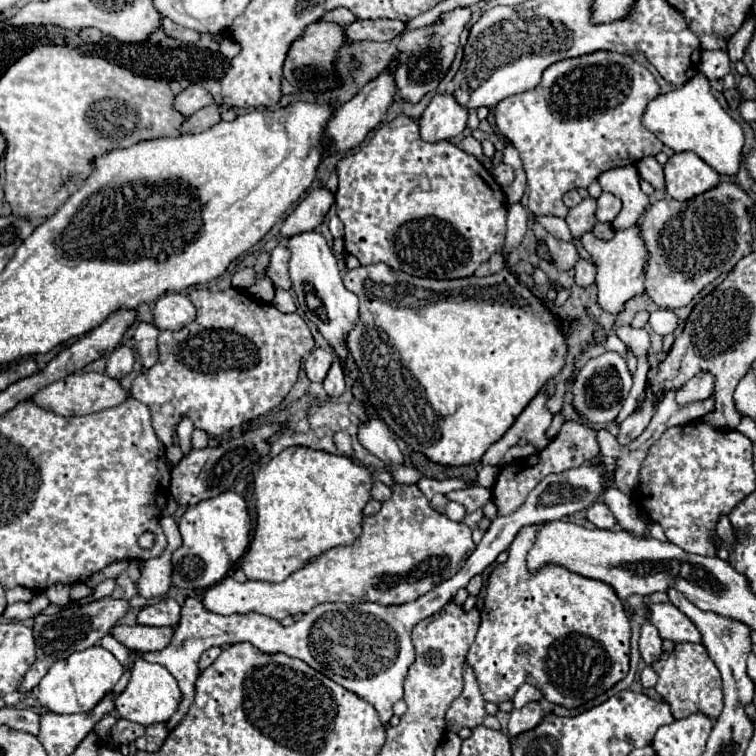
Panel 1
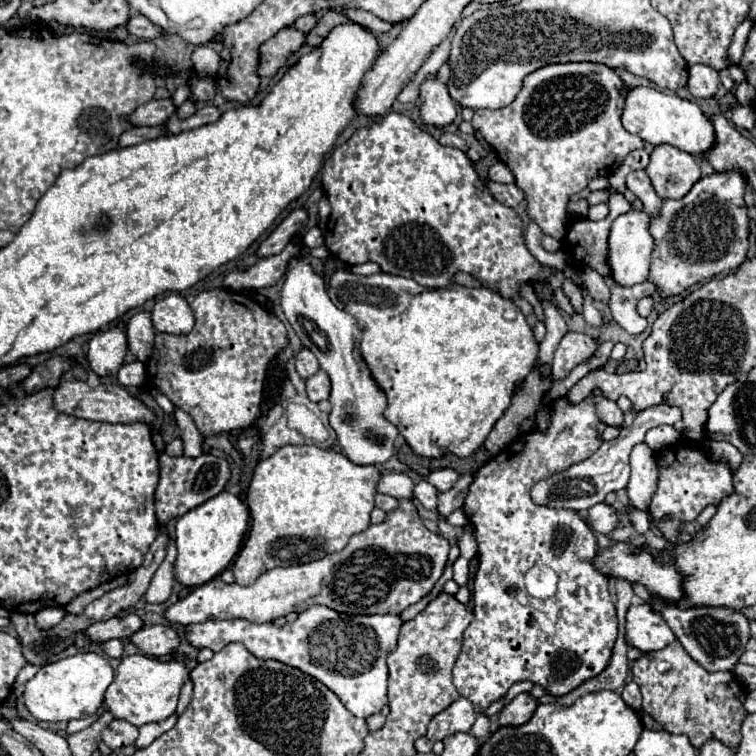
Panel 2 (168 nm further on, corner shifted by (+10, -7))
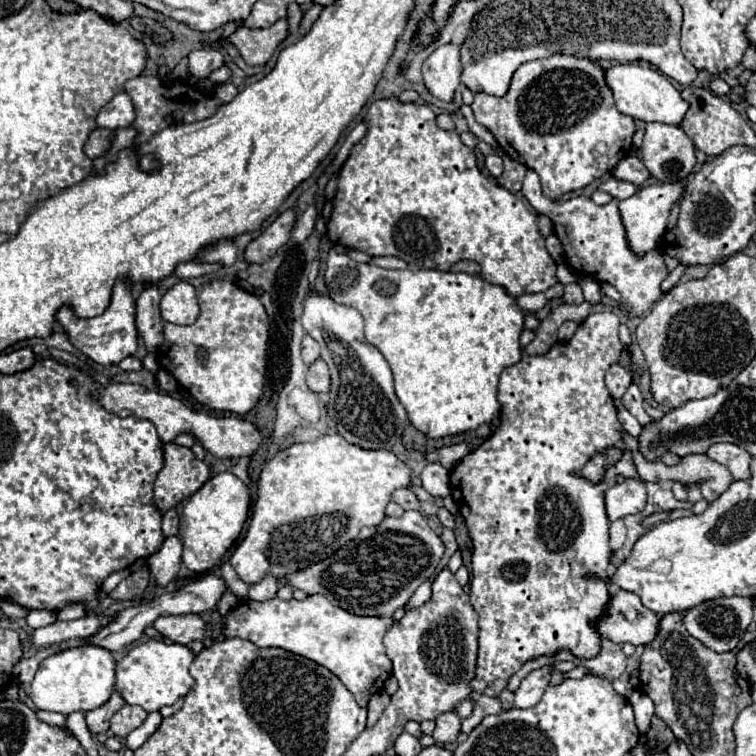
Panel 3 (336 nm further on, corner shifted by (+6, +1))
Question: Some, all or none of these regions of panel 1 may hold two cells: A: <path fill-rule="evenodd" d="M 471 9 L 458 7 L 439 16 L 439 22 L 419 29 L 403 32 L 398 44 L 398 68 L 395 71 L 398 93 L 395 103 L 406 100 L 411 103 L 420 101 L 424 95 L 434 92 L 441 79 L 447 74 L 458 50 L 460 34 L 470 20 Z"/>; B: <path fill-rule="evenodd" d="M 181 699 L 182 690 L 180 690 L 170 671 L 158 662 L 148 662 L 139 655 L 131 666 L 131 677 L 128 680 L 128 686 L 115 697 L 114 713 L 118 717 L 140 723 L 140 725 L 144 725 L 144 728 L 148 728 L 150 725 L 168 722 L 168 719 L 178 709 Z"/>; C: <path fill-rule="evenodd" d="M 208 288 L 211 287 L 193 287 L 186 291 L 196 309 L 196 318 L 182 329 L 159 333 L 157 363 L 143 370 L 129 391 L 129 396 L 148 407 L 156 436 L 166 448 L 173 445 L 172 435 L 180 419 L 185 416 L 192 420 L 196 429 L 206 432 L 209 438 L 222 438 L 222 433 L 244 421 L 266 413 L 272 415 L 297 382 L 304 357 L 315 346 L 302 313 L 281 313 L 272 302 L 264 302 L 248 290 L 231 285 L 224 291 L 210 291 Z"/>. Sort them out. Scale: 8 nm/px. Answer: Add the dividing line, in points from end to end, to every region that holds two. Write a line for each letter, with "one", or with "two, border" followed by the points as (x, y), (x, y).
A: one
B: one
C: one

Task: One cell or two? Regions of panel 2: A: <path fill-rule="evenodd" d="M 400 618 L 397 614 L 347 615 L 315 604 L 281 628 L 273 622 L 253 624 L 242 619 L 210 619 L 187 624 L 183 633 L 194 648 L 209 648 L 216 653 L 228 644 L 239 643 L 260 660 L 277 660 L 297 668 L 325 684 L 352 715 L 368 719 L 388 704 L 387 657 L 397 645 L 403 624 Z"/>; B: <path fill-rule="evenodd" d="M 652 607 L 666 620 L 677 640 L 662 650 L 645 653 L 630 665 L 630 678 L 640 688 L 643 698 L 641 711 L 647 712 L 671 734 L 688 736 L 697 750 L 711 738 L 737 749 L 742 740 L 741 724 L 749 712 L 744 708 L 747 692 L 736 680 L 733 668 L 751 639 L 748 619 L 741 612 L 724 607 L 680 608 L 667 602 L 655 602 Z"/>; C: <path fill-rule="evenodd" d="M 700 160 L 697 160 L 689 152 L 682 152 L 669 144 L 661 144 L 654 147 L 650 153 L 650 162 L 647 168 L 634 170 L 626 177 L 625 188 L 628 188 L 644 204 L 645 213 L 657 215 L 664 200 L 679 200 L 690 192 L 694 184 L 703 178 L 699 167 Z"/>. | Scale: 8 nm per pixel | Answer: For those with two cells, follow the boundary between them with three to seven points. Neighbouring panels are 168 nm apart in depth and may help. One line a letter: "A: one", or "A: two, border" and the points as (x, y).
A: one
B: two, border (677, 638), (683, 649), (707, 671), (732, 671)
C: two, border (645, 169), (653, 190), (662, 201)

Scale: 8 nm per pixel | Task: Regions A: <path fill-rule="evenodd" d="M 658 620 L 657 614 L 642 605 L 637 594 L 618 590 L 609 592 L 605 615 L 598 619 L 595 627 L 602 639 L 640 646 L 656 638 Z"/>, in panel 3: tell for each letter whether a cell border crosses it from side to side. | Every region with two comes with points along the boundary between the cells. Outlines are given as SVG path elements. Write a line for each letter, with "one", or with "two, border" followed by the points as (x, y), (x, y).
A: one

